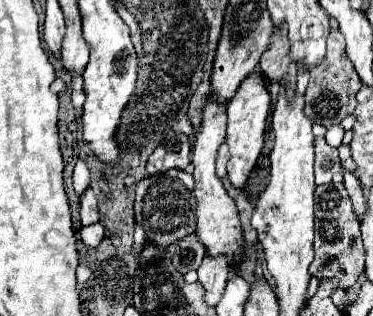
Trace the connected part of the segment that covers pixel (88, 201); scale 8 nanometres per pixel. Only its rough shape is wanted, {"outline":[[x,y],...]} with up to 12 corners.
{"outline":[[92,188],[80,198],[82,226],[98,222],[98,204]]}

